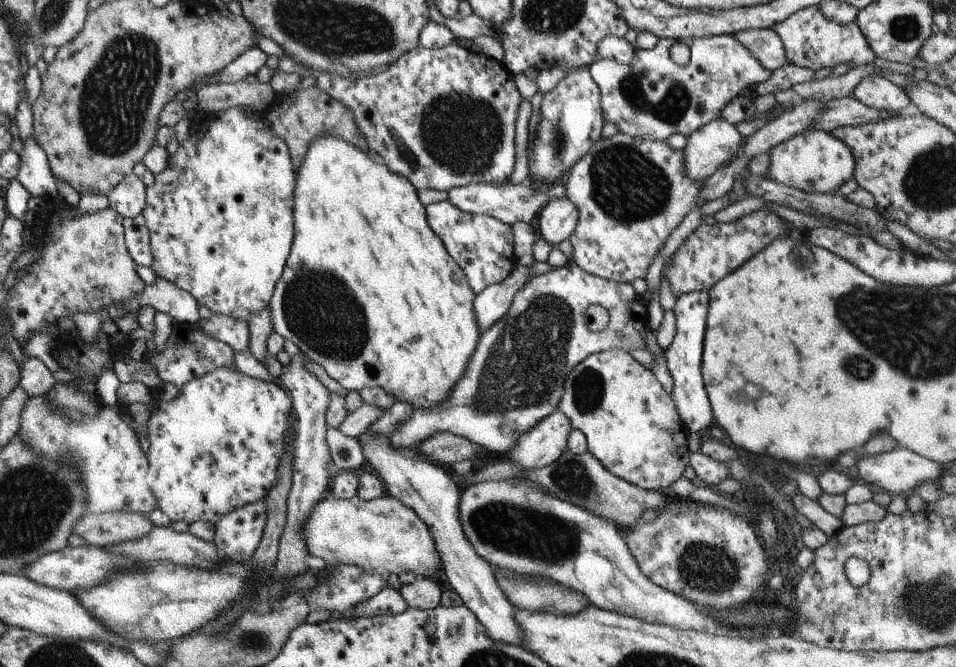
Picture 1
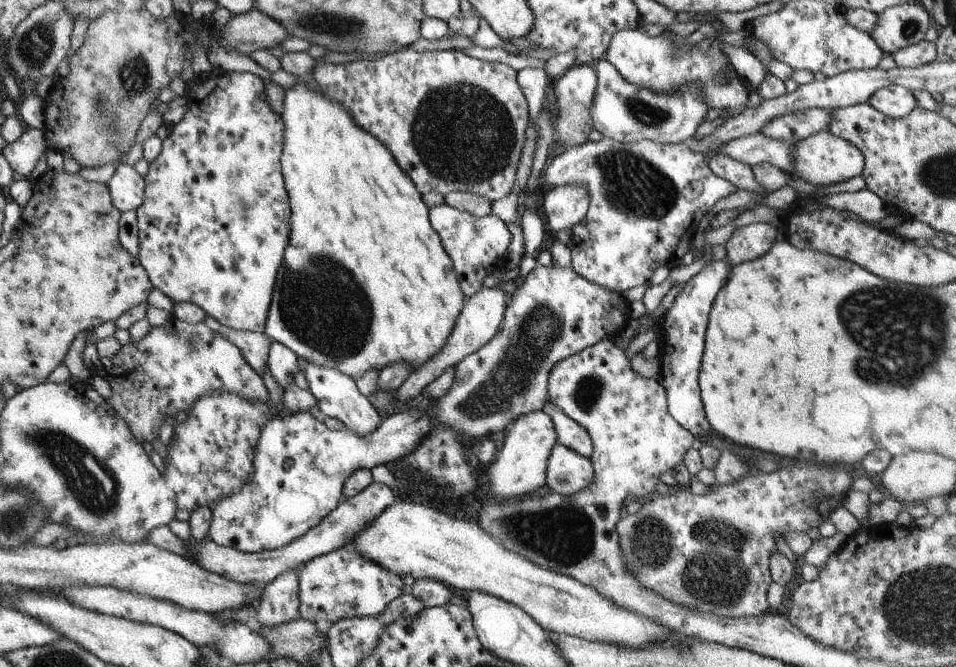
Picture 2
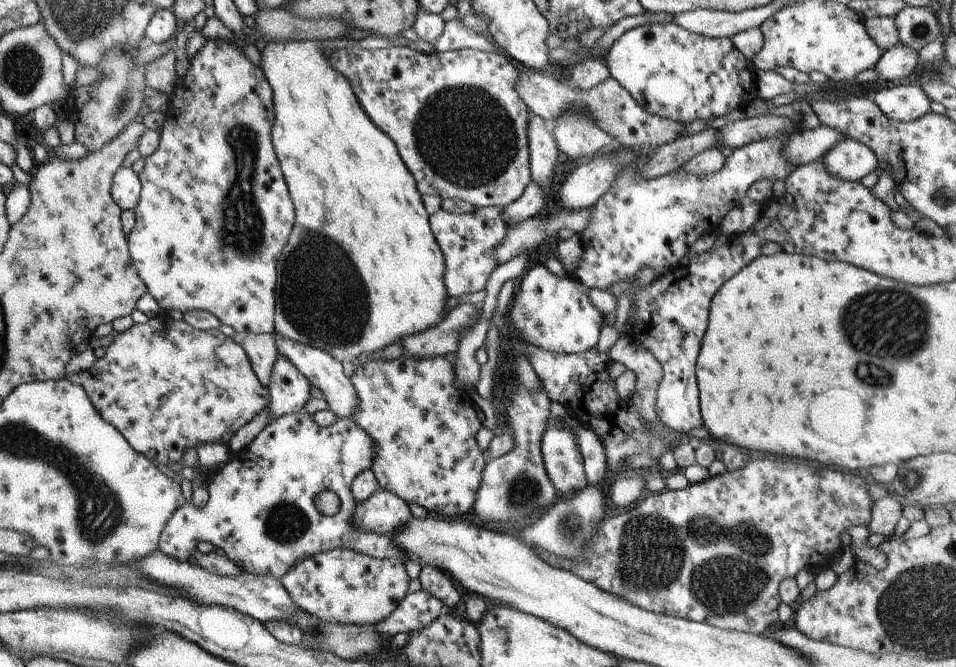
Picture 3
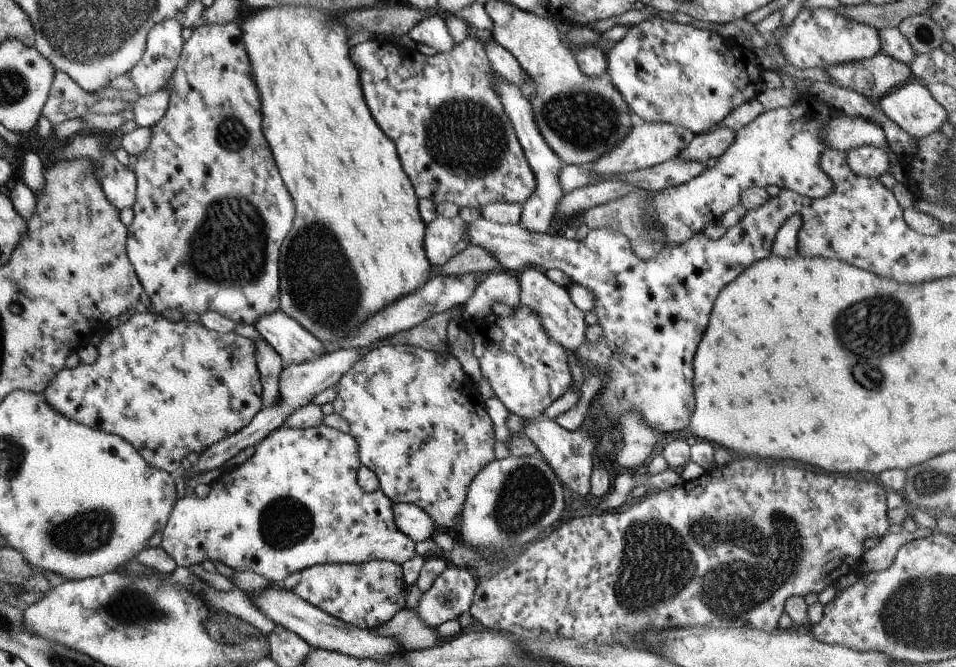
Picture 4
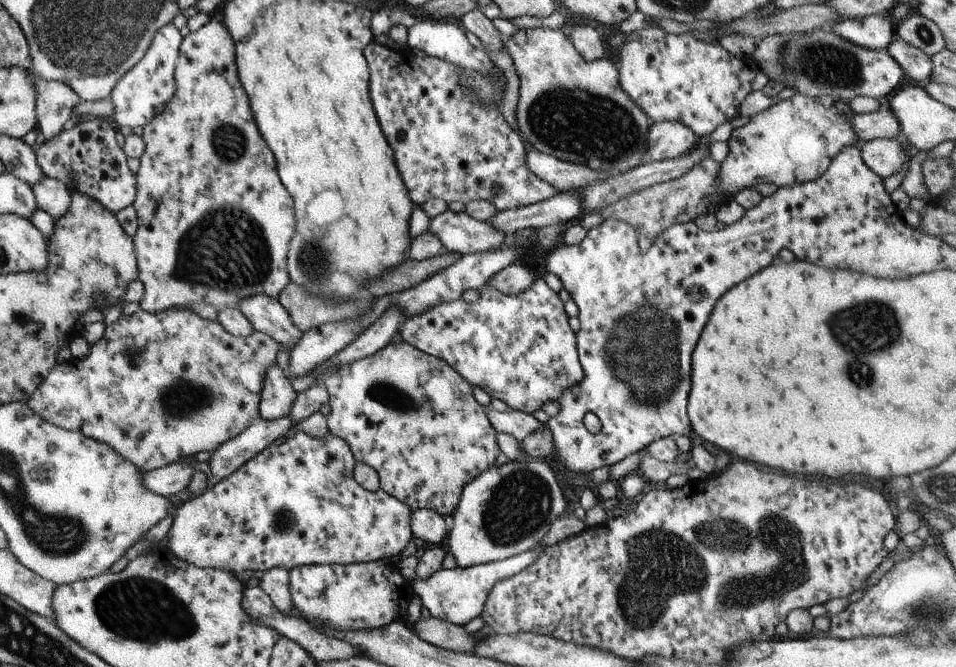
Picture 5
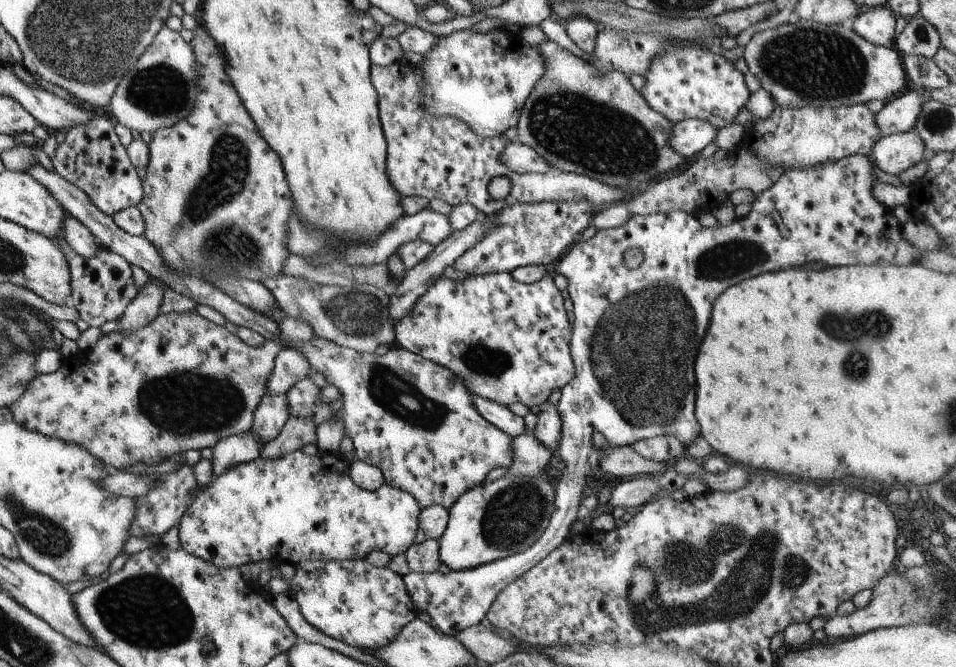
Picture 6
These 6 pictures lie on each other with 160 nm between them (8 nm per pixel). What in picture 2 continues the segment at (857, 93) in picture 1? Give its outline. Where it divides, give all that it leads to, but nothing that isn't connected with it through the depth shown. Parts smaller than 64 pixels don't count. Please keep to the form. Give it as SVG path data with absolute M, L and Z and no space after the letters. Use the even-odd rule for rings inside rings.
M898 84L878 88L866 100L876 111L892 119L907 116L916 107L912 91Z

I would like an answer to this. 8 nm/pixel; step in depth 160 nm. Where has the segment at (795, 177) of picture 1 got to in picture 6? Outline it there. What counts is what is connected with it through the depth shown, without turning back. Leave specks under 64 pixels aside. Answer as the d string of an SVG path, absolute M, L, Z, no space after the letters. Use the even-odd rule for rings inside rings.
M911 131L879 136L868 158L881 172L895 176L927 155L921 139Z

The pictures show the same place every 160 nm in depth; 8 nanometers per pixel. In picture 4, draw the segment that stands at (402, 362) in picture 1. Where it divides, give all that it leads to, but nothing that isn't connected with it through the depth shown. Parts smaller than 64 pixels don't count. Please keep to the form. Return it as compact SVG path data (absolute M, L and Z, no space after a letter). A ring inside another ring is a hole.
M294 6L259 9L255 10L255 13L247 19L241 19L239 26L242 32L242 43L252 72L251 76L260 96L261 130L294 206L294 219L291 228L287 231L286 237L279 247L277 261L278 309L284 315L292 318L302 329L320 340L322 344L337 343L345 337L349 337L350 333L354 333L357 327L371 315L375 315L382 308L395 303L397 299L415 292L431 278L430 269L432 266L427 260L423 244L426 225L421 220L418 211L418 198L415 196L411 181L403 172L393 141L387 138L386 134L383 134L376 122L373 122L371 113L366 107L357 69L349 60L347 32L334 18L334 12L325 13L314 8Z

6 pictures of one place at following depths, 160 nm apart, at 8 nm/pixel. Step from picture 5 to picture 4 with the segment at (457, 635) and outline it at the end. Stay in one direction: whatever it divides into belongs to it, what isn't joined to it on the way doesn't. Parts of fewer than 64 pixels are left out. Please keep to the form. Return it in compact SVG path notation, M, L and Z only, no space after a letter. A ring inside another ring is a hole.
M411 609L397 611L387 622L373 629L382 637L396 640L407 651L420 651L437 644L435 629L418 619Z

